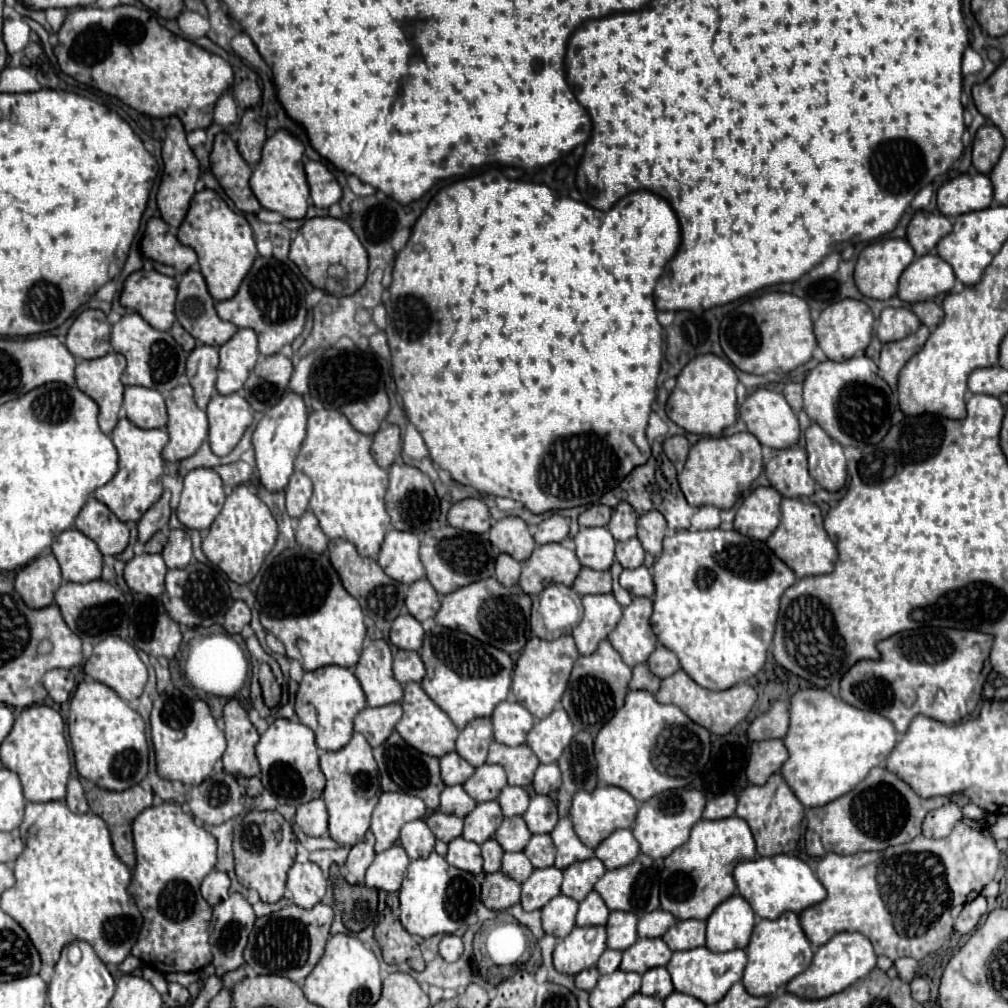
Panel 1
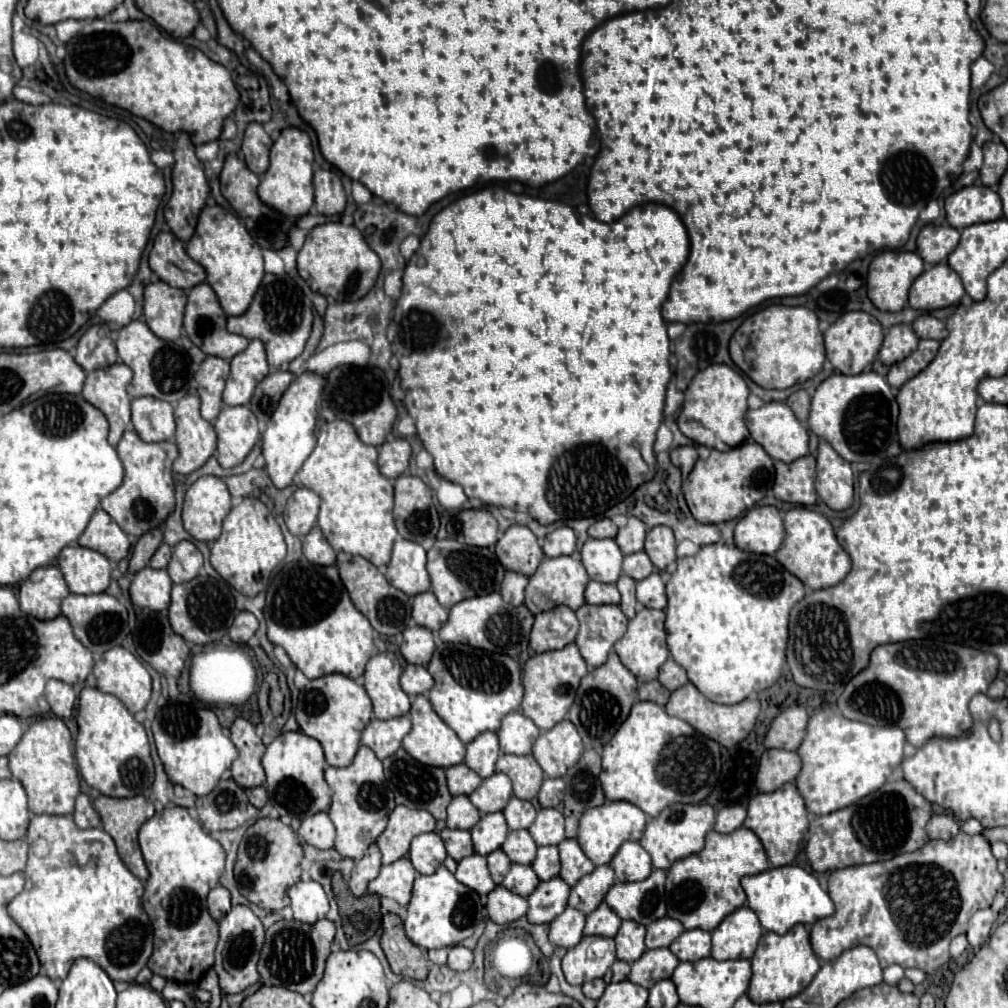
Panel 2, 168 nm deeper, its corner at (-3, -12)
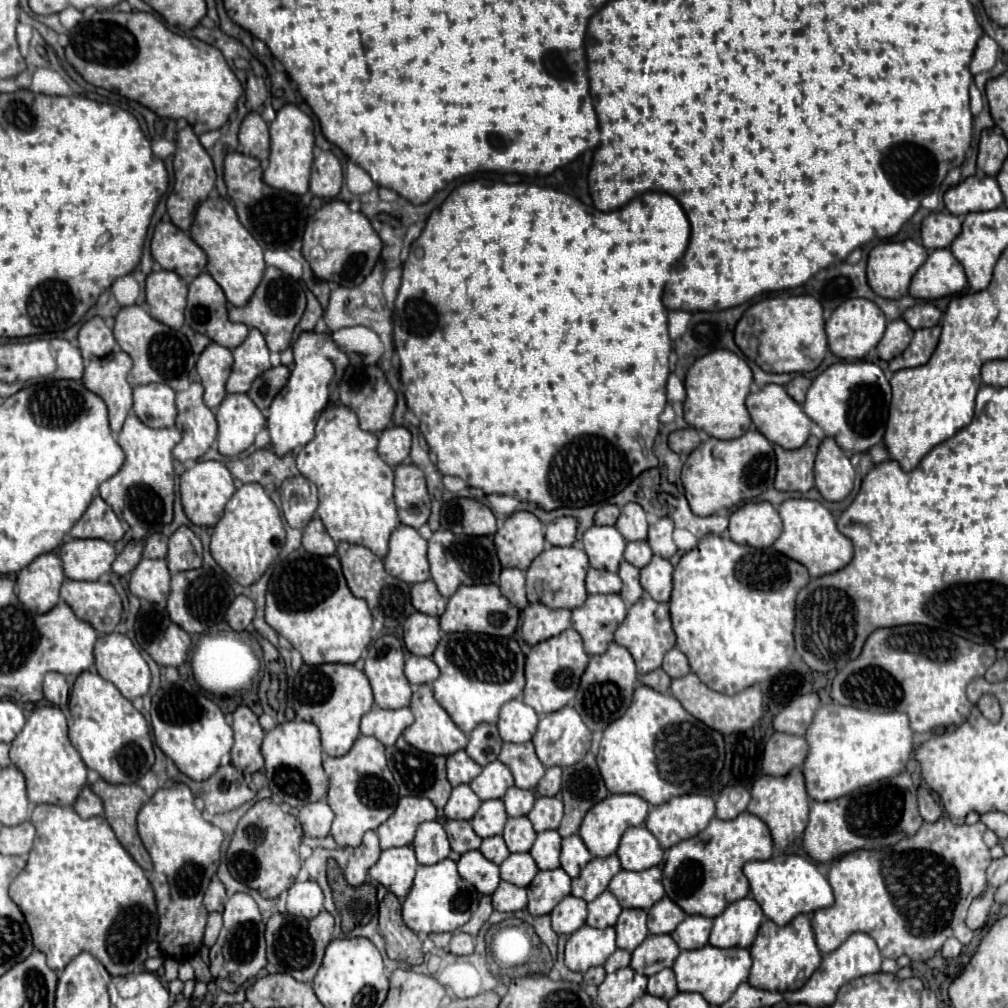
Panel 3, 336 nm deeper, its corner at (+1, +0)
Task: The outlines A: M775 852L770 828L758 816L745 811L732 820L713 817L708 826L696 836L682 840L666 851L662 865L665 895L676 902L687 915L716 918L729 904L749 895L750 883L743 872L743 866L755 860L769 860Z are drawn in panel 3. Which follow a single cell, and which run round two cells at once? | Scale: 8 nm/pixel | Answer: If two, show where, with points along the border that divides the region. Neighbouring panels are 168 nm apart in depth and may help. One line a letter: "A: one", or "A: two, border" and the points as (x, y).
A: one

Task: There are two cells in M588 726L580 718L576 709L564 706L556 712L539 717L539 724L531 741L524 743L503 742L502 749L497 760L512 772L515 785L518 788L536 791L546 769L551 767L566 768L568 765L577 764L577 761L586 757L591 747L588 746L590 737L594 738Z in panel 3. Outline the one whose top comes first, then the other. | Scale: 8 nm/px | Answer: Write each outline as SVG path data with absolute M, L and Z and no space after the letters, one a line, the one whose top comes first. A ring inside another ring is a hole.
M569 705L556 710L556 712L541 715L531 742L534 743L536 755L545 769L551 767L564 769L568 765L577 764L577 761L586 757L587 752L591 750L591 747L588 746L588 740L594 736L595 734L591 733L576 709Z
M503 742L498 759L512 772L518 788L536 791L537 784L546 773L545 766L536 755L534 743Z

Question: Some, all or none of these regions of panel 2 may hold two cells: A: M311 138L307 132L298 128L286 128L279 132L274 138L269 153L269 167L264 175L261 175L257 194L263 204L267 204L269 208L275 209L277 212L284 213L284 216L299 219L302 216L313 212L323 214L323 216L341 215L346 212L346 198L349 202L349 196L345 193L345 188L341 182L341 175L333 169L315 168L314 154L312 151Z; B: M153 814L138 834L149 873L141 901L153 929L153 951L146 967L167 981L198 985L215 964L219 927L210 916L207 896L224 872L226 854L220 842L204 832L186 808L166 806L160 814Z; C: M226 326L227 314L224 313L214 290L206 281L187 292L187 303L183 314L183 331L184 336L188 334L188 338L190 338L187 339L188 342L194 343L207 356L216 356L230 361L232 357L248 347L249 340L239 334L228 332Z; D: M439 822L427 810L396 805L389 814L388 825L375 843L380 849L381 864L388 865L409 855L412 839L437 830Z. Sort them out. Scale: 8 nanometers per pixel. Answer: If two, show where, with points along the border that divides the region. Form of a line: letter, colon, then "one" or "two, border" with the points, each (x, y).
A: two, border (314, 167), (312, 171), (312, 206), (314, 209)
B: one
C: one
D: one

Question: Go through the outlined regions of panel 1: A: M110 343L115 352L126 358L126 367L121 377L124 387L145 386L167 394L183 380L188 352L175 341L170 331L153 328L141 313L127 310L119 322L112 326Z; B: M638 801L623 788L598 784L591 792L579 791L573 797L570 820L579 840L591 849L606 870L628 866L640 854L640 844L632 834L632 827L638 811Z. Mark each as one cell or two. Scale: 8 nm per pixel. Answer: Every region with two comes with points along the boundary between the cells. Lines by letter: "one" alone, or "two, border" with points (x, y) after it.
A: one
B: two, border (631, 829), (615, 829), (594, 849)

